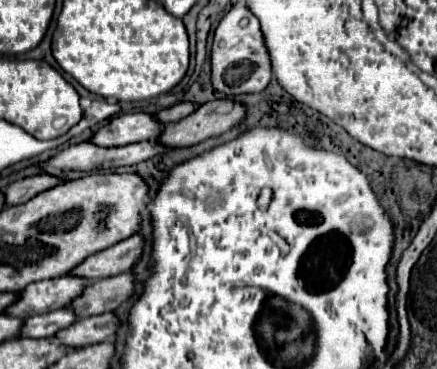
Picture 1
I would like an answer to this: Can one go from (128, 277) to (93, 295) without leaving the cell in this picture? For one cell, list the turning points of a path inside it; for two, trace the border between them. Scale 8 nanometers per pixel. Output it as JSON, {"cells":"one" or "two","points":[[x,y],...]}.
{"cells":"one","points":[[110,285]]}

